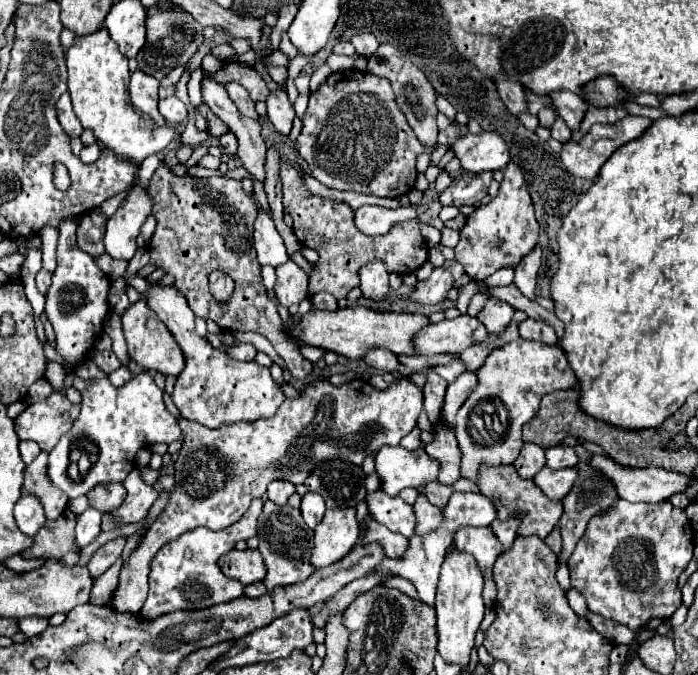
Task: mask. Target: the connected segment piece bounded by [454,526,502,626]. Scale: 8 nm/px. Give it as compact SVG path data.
M460 528L454 538L454 546L462 552L470 552L476 560L480 570L484 572L484 604L486 604L486 616L480 626L488 626L494 618L494 600L496 600L496 584L492 580L492 564L500 556L502 548L496 536L492 536L492 530L486 528Z

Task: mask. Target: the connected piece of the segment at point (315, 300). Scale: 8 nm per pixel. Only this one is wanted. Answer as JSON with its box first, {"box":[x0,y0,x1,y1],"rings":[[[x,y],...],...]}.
{"box":[310,292,338,310],"rings":[[[316,292],[310,296],[310,302],[316,310],[338,310],[338,304],[336,304],[336,298],[328,292]]]}

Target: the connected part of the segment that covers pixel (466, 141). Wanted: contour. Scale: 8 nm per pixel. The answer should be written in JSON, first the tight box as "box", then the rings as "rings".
{"box":[452,132,510,174],"rings":[[[482,132],[478,136],[464,134],[452,144],[452,148],[456,150],[454,154],[460,160],[460,166],[472,174],[500,170],[510,160],[508,146],[494,132]]]}

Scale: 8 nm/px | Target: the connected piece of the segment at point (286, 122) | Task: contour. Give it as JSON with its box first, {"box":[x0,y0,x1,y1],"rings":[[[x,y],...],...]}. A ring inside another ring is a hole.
{"box":[266,90,294,134],"rings":[[[274,90],[268,94],[266,98],[266,106],[268,106],[268,118],[274,124],[278,134],[288,134],[292,128],[292,120],[294,120],[294,108],[286,96],[284,90]]]}

